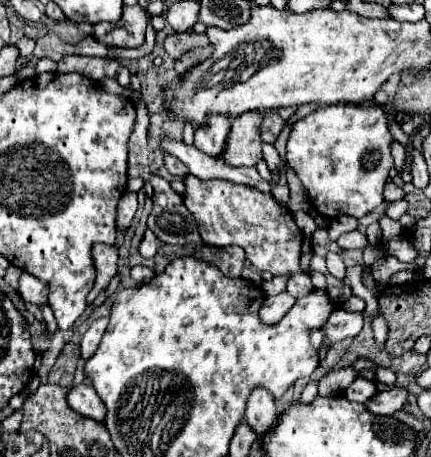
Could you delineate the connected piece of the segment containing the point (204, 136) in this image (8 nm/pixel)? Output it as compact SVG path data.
M211 116L207 118L207 124L207 128L195 130L195 148L205 152L207 156L219 158L225 152L231 122L225 116Z

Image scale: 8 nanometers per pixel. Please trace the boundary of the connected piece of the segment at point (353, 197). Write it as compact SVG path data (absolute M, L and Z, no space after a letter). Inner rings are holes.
M333 104L293 124L285 158L321 216L329 220L343 214L363 218L383 202L383 186L393 168L389 118L381 106Z

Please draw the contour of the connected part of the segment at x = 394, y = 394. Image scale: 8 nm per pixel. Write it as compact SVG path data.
M391 386L387 390L381 390L367 400L367 408L373 414L381 416L391 416L393 412L401 410L405 404L407 404L407 388L401 386Z

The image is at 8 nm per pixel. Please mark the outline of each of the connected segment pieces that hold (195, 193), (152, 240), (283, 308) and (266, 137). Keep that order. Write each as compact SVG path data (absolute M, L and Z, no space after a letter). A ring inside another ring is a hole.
M187 176L185 186L185 206L195 216L205 244L219 248L237 244L247 252L247 260L261 272L299 272L303 232L297 228L291 212L271 194L253 186L233 184L227 180L199 180L195 176Z
M151 230L145 232L145 238L143 238L141 246L139 246L139 252L141 252L143 258L153 258L155 256L155 252L157 252L157 236Z
M283 290L279 296L265 298L265 302L259 310L259 316L265 324L275 324L293 308L293 304L295 304L295 298L289 292Z
M269 112L265 114L265 120L263 120L263 126L261 126L261 136L263 136L263 142L275 142L279 132L283 130L283 118L277 114L277 112Z

